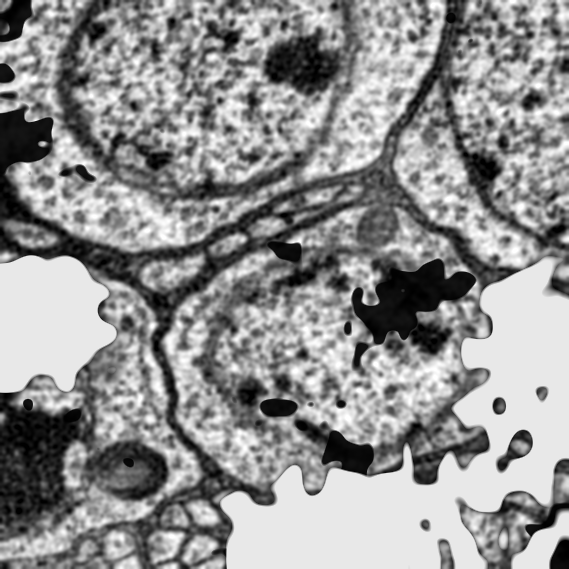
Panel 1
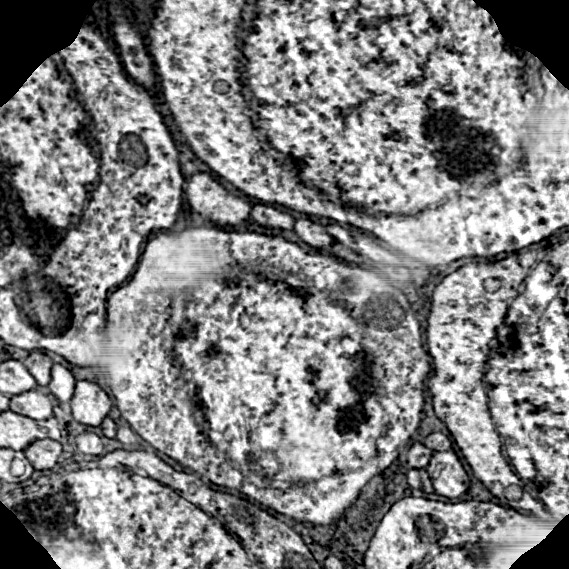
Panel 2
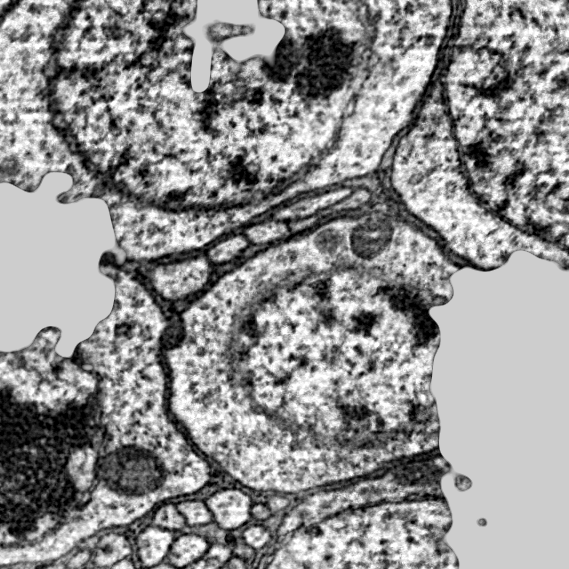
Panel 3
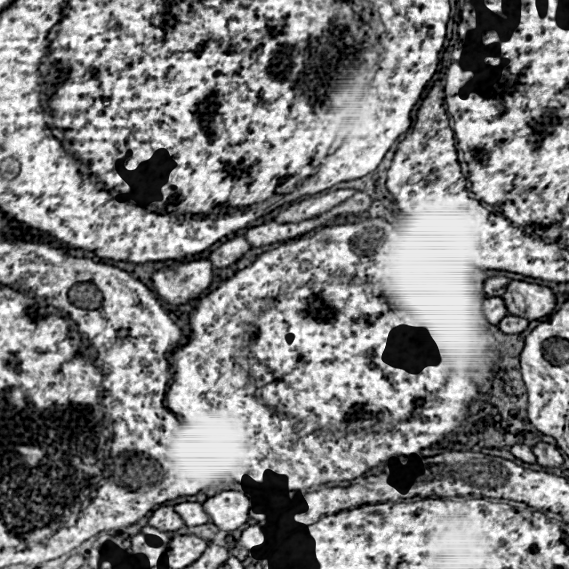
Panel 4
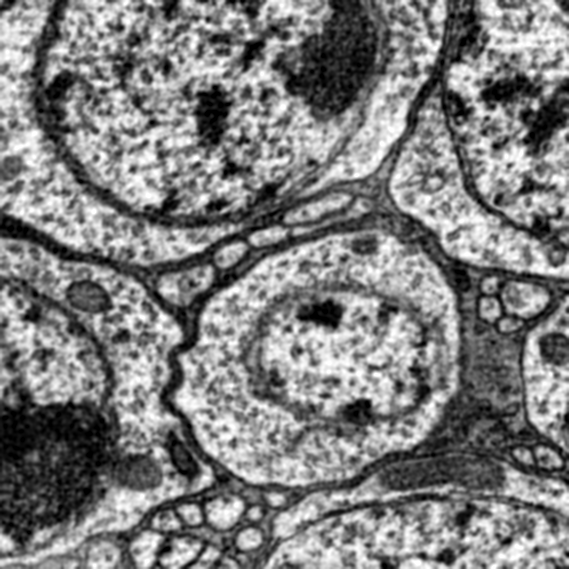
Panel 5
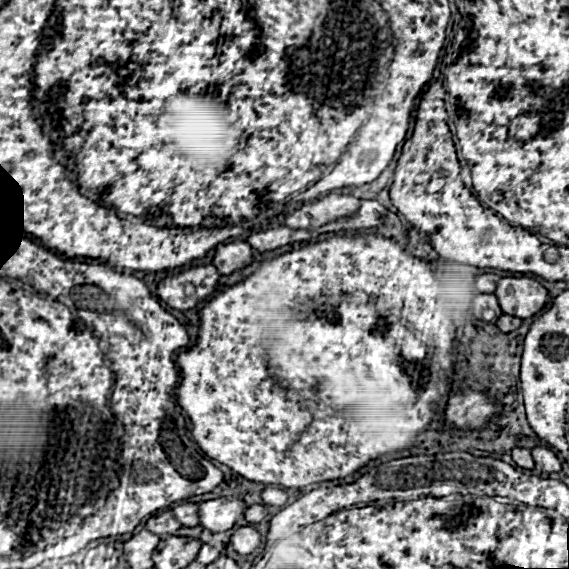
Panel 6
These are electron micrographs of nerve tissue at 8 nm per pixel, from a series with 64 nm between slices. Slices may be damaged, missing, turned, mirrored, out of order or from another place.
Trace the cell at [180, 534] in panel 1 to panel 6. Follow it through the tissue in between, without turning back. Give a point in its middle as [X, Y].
[139, 552]

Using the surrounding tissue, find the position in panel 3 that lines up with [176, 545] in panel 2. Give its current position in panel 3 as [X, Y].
[394, 545]

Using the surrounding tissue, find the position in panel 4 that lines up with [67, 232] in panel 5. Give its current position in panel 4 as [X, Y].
[67, 232]

